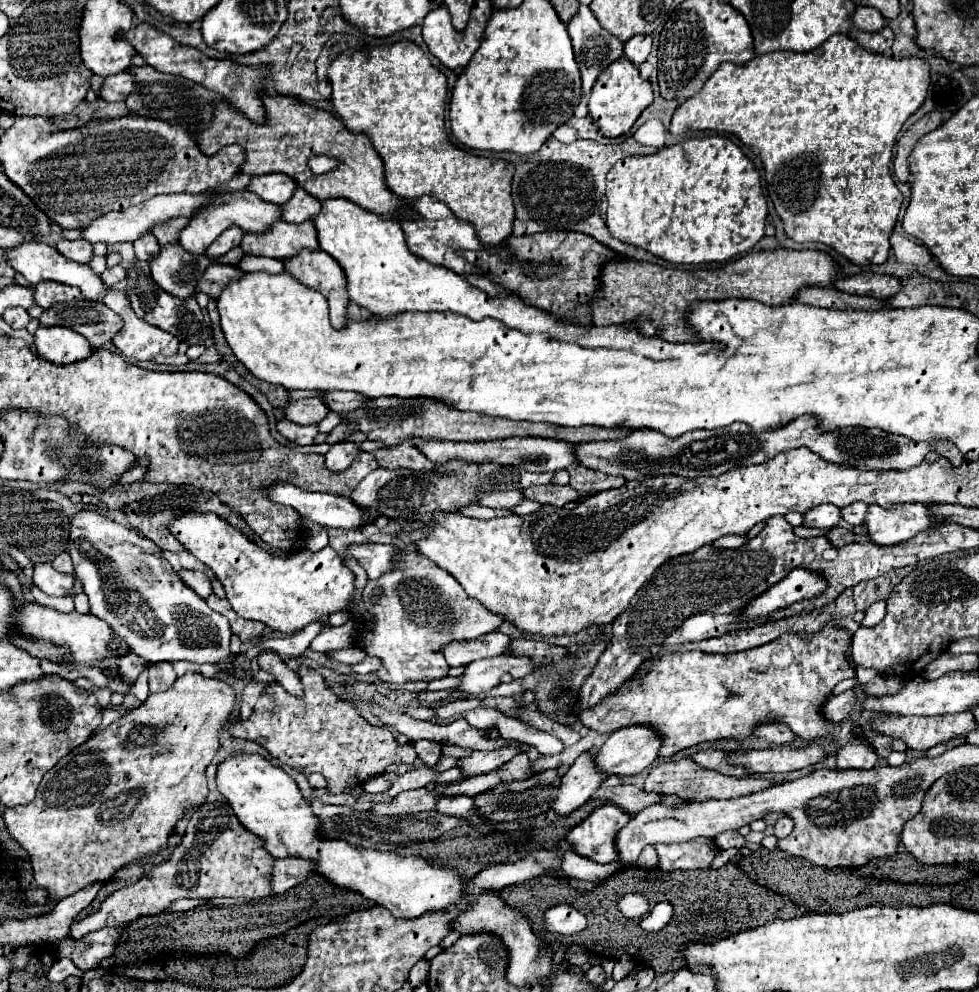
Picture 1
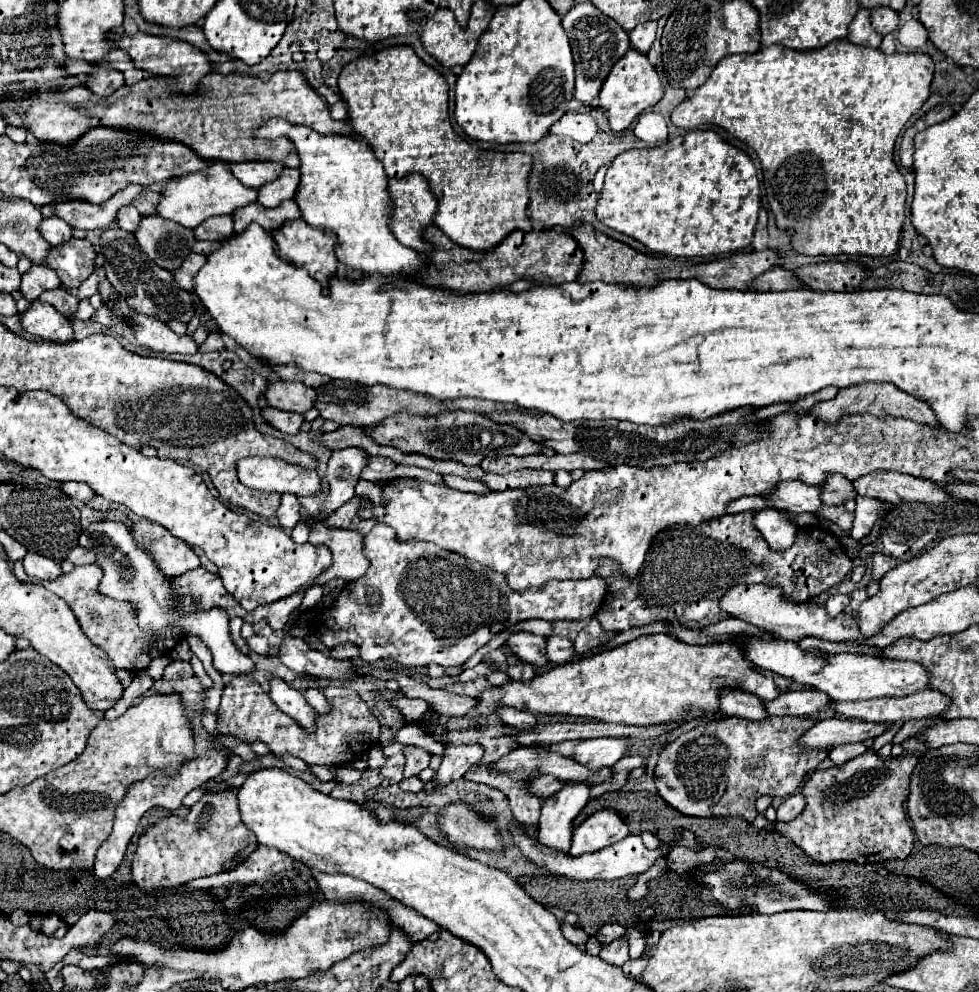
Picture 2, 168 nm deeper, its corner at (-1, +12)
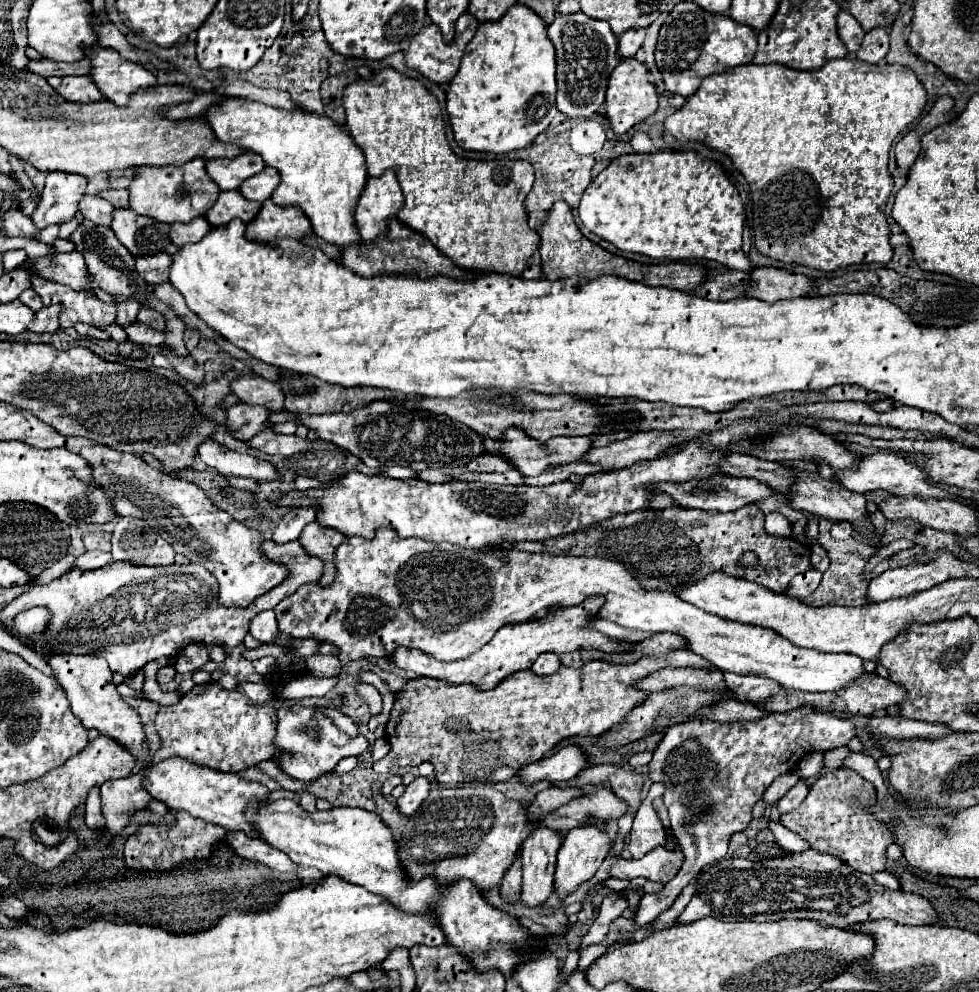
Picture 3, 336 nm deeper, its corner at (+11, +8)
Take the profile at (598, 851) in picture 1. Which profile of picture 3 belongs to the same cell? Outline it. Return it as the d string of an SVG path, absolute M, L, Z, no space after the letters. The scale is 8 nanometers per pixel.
M587 826L587 828L573 828L565 840L563 846L559 848L557 854L557 868L555 868L555 894L565 900L571 892L577 890L579 884L591 880L597 872L597 868L601 866L601 862L607 858L607 852L611 848L609 836L601 830L597 830L595 826Z

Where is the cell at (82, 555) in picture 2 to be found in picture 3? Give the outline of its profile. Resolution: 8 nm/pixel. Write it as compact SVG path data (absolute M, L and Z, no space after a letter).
M93 550L93 552L85 552L85 554L81 554L81 556L75 560L75 566L83 568L83 570L95 570L95 568L105 566L107 562L111 562L111 554L109 554L109 552Z

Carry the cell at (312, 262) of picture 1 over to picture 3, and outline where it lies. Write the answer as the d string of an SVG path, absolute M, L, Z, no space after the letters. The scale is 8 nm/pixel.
M265 200L259 216L255 222L247 224L245 236L249 240L275 244L279 238L295 238L303 240L303 236L311 234L311 224L299 208L283 208L279 204L273 204L273 200Z

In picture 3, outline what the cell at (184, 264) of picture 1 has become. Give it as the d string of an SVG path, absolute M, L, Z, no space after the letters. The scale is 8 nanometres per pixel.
M131 208L113 210L111 230L133 256L147 256L161 252L171 242L169 226L165 222L139 216Z

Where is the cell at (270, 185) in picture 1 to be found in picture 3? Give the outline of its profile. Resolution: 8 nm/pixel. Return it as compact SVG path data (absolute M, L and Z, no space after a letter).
M243 152L233 160L209 160L205 170L209 178L219 186L219 190L237 190L239 184L265 168L261 156L253 152Z

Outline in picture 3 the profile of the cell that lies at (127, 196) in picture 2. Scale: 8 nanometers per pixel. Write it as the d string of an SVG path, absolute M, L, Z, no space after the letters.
M65 172L47 174L41 202L31 214L35 226L41 230L51 224L69 222L79 210L79 200L85 194L86 187L87 180L79 174L65 174Z

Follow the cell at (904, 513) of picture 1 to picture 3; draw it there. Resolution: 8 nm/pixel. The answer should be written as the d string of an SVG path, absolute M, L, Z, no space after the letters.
M835 522L831 528L831 536L837 540L845 540L853 534L853 526L849 522Z

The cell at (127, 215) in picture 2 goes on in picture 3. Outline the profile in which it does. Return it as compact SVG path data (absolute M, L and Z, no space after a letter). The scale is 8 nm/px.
M85 194L79 206L81 206L79 212L83 214L85 220L91 220L93 224L101 224L101 226L111 226L111 214L115 208L107 200Z

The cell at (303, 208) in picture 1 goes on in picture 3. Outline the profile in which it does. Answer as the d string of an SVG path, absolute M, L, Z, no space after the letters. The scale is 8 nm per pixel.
M263 168L263 172L251 176L251 180L245 180L239 188L239 192L253 202L265 202L273 190L279 184L279 172L275 168Z

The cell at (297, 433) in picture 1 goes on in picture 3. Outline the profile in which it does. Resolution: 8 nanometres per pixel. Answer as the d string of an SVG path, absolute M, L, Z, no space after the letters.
M239 402L231 408L227 408L225 426L233 438L251 440L251 436L255 436L255 432L261 432L263 428L271 426L267 422L267 416L269 416L269 410L263 406L247 406L247 404Z

